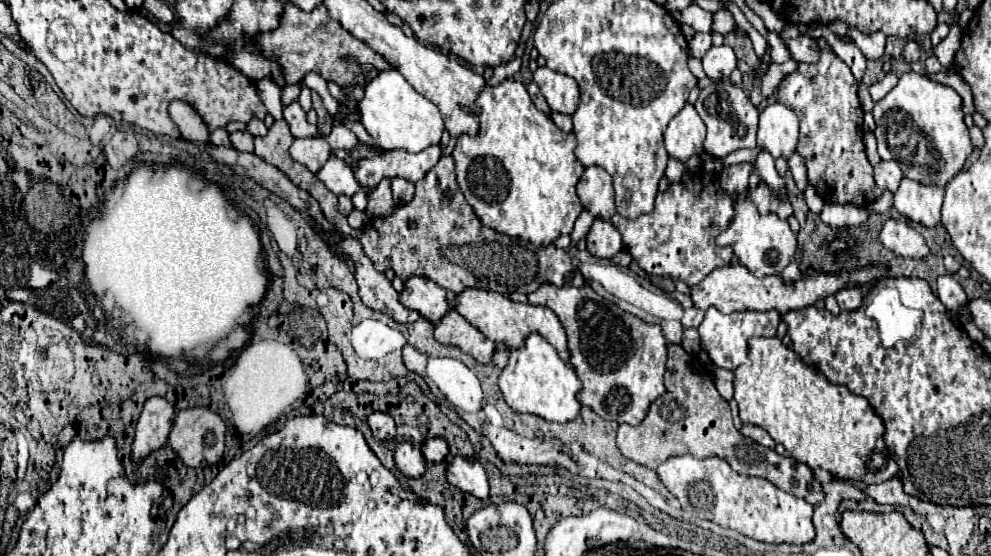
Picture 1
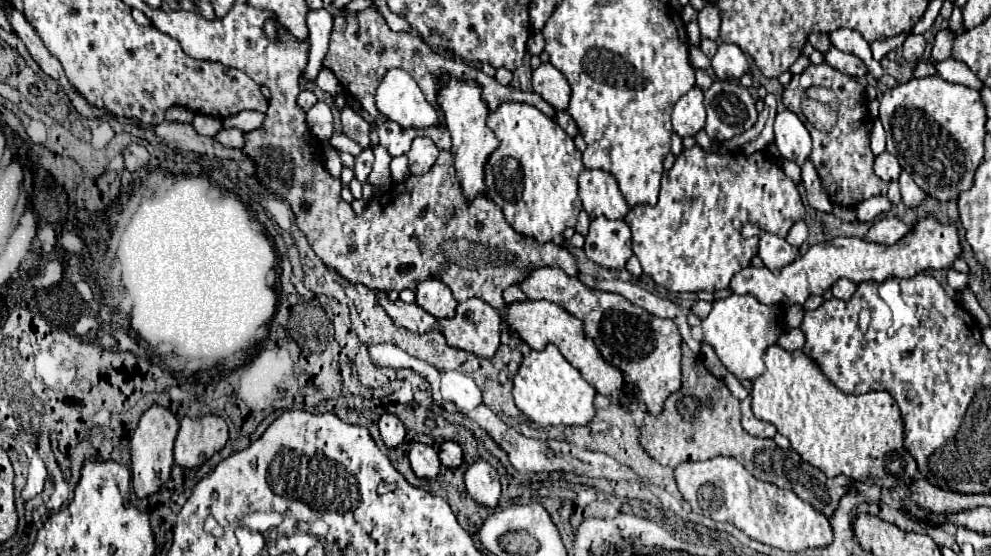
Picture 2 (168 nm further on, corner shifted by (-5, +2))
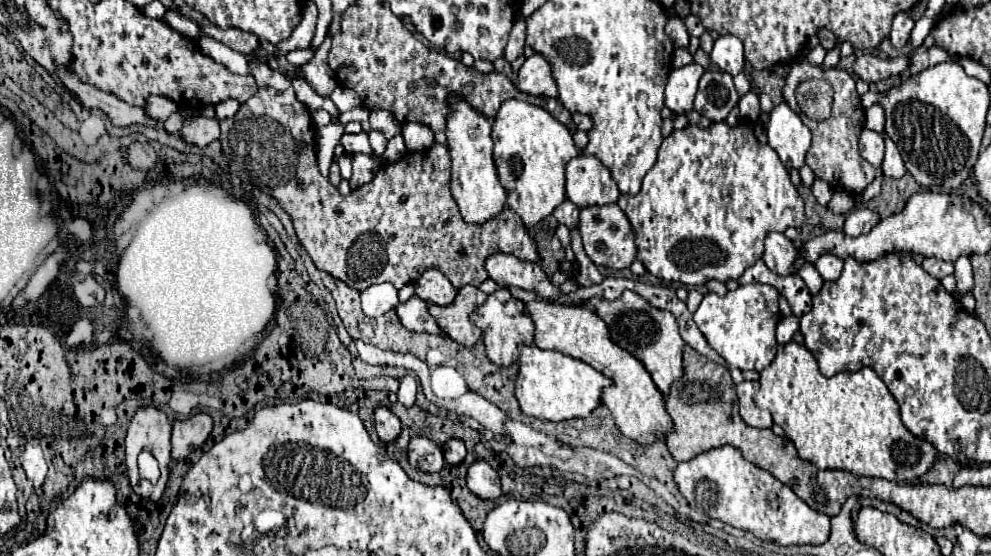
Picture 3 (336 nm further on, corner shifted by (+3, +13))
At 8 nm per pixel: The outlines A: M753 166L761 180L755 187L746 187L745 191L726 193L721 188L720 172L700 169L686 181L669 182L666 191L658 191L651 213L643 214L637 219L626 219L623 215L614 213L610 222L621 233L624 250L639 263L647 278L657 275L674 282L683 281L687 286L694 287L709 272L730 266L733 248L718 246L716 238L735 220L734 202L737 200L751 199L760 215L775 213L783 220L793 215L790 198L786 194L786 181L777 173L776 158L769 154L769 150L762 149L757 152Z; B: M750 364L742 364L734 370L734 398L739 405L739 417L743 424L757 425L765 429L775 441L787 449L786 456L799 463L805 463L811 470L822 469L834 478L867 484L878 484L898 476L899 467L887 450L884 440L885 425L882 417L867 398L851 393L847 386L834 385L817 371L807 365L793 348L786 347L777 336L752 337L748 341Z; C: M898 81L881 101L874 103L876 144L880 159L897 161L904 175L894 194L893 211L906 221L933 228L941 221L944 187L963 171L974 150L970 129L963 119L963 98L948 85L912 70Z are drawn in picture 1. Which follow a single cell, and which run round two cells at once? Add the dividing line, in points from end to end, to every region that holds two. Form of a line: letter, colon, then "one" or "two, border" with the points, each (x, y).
A: two, border (761, 180), (764, 180), (778, 195), (785, 194)
B: one
C: two, border (904, 178), (910, 178), (924, 184), (936, 184), (943, 188)

